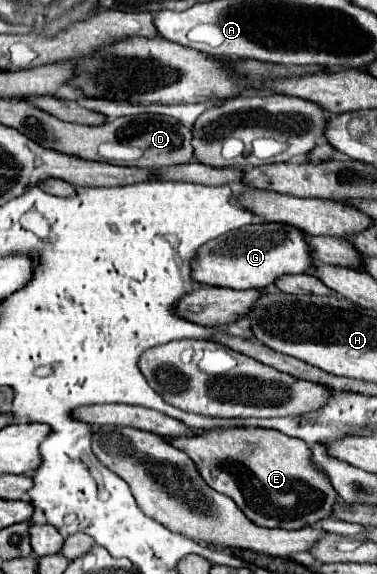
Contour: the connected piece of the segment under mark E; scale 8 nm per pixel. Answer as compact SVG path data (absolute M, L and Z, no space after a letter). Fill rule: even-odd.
M220 427L198 431L194 435L170 439L174 447L184 451L202 479L218 493L228 495L248 519L260 527L302 529L330 517L338 495L334 487L312 467L308 459L310 447L302 439L288 437L274 429L248 427ZM236 471L236 495L234 495Z

